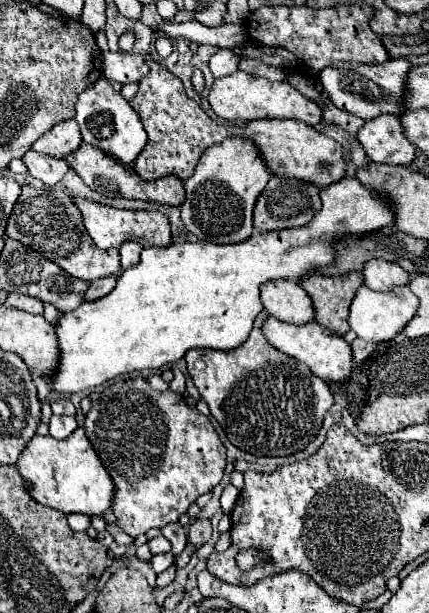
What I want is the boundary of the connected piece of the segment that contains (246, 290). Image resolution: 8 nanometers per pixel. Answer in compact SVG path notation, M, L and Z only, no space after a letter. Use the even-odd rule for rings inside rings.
M344 177L338 183L320 191L322 209L316 211L310 223L302 229L266 231L254 233L246 241L232 245L212 243L172 243L168 247L144 247L142 259L136 267L124 269L116 287L106 297L94 303L82 303L78 309L64 313L56 323L56 335L60 343L60 365L52 379L52 389L60 393L76 393L80 389L94 389L108 379L124 373L158 369L166 363L174 363L188 349L236 349L252 331L256 315L264 309L260 301L260 285L274 279L300 281L314 273L318 267L334 265L334 239L342 235L366 235L382 227L394 225L394 213L390 211L390 223L360 223L360 181L358 177Z

